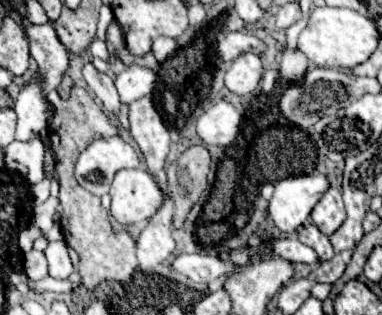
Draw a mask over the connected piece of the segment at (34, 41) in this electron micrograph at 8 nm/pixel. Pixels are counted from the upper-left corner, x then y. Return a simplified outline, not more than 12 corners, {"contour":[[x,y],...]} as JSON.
{"contour":[[22,18],[30,56],[44,76],[44,94],[68,68],[68,50],[50,22]]}

